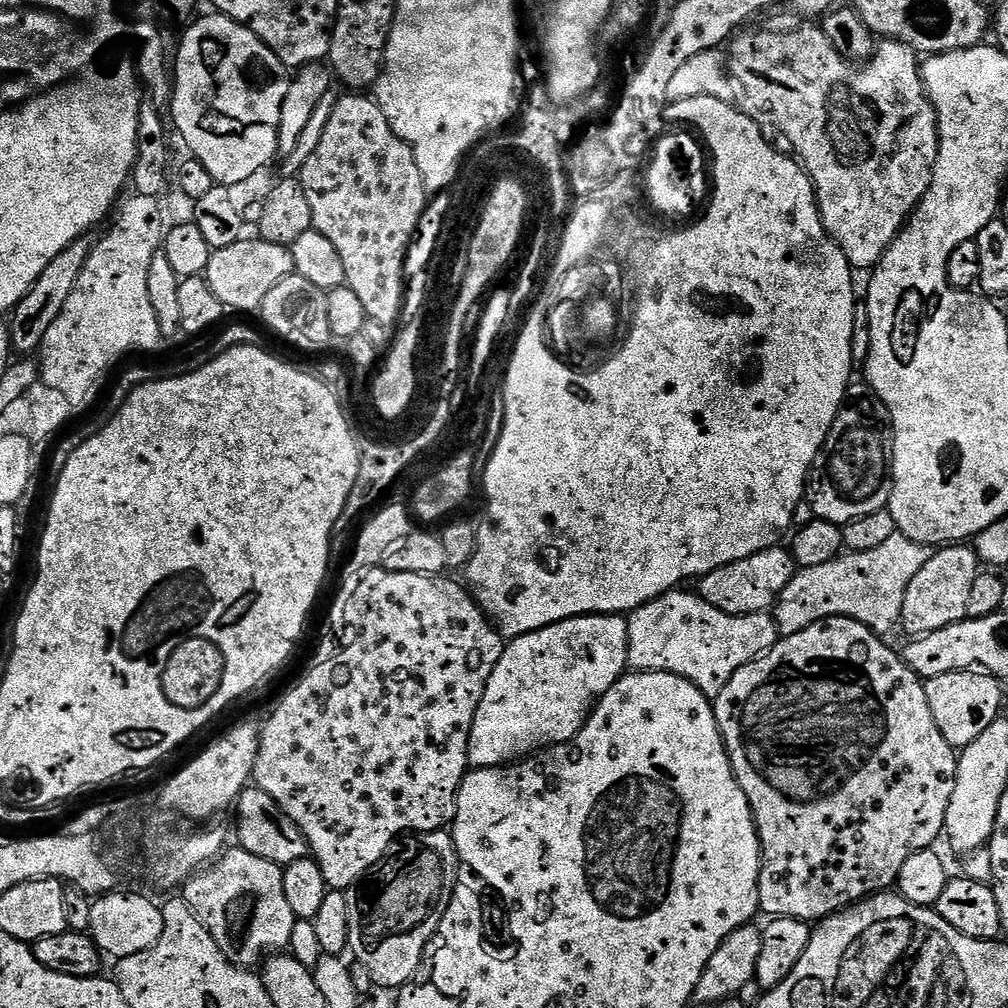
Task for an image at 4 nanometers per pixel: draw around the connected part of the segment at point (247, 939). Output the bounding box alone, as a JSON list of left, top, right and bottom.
[182,846,297,970]

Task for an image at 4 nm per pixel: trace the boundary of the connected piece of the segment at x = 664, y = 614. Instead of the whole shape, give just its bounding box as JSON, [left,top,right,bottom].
[627,590,778,698]

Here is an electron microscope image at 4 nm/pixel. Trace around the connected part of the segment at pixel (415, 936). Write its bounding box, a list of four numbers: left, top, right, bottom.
[348,830,457,990]

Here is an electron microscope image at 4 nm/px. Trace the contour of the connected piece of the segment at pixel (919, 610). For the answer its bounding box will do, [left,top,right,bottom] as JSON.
[902,542,978,637]

